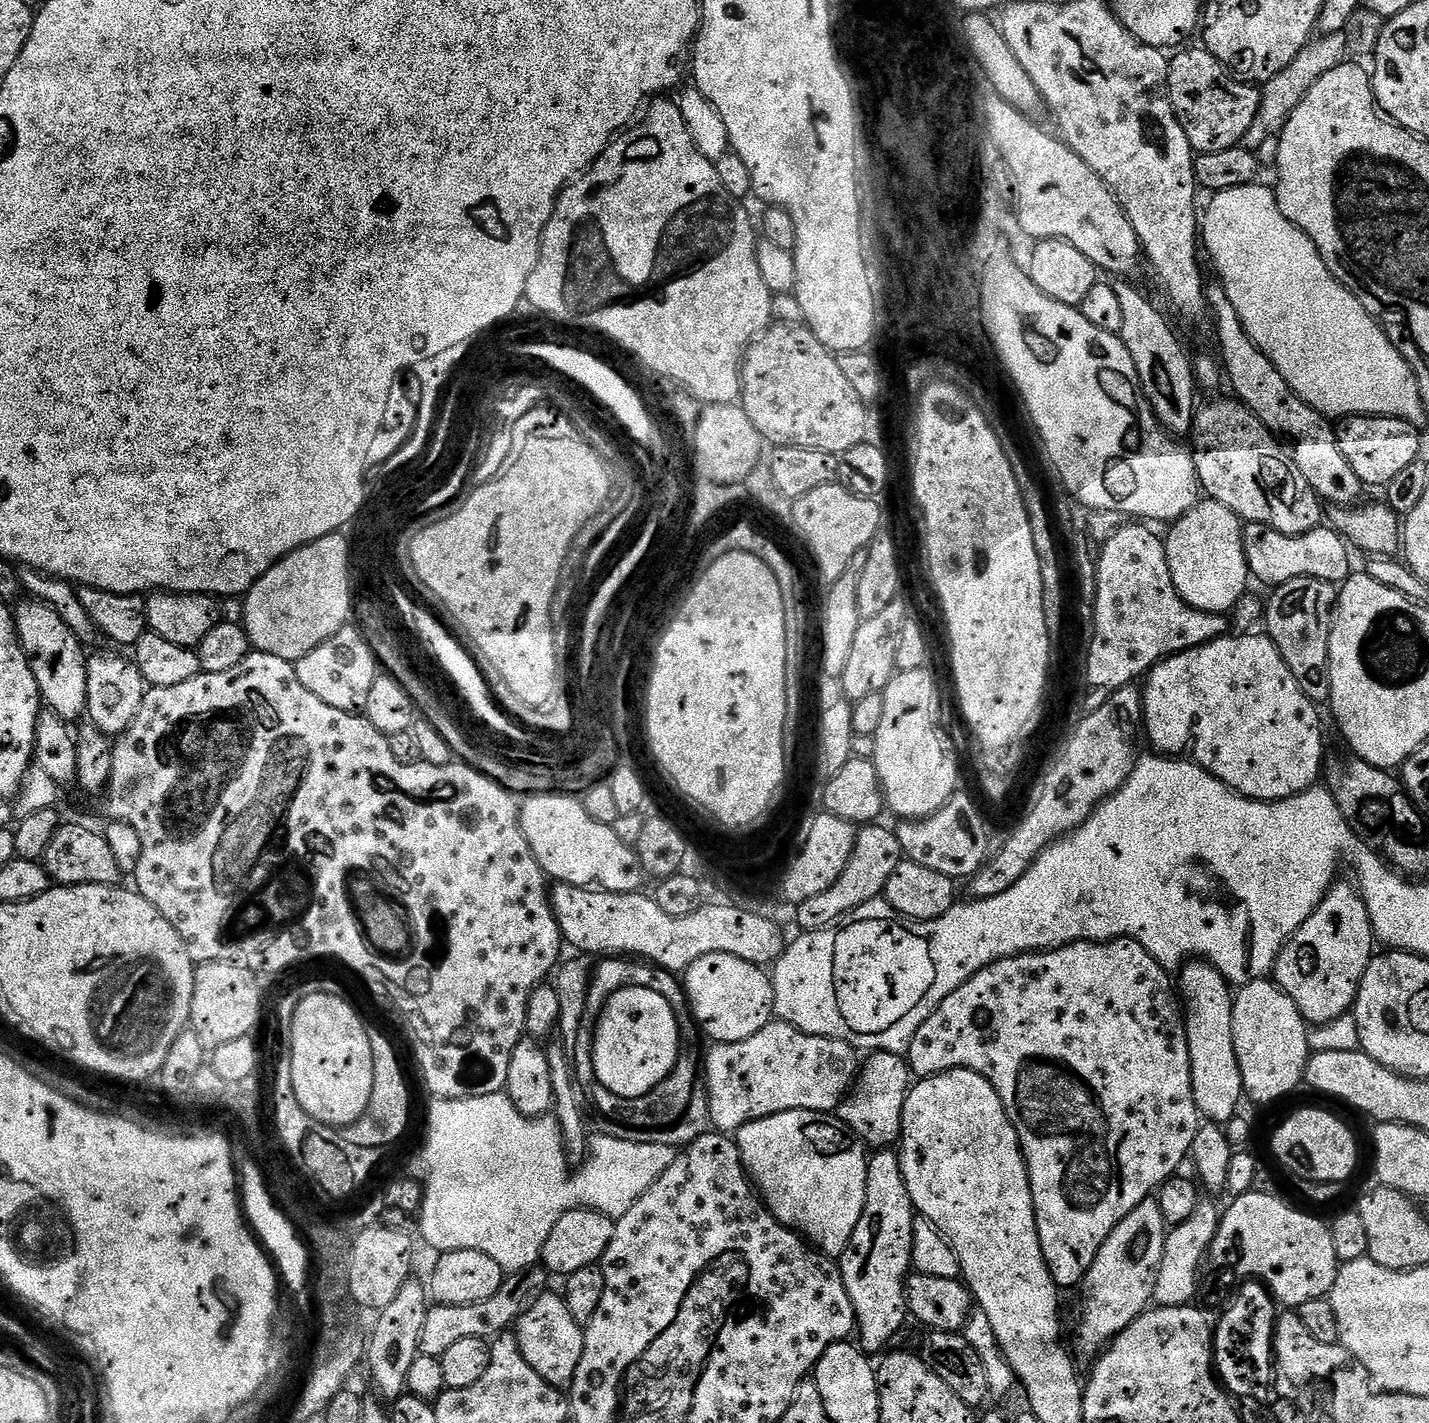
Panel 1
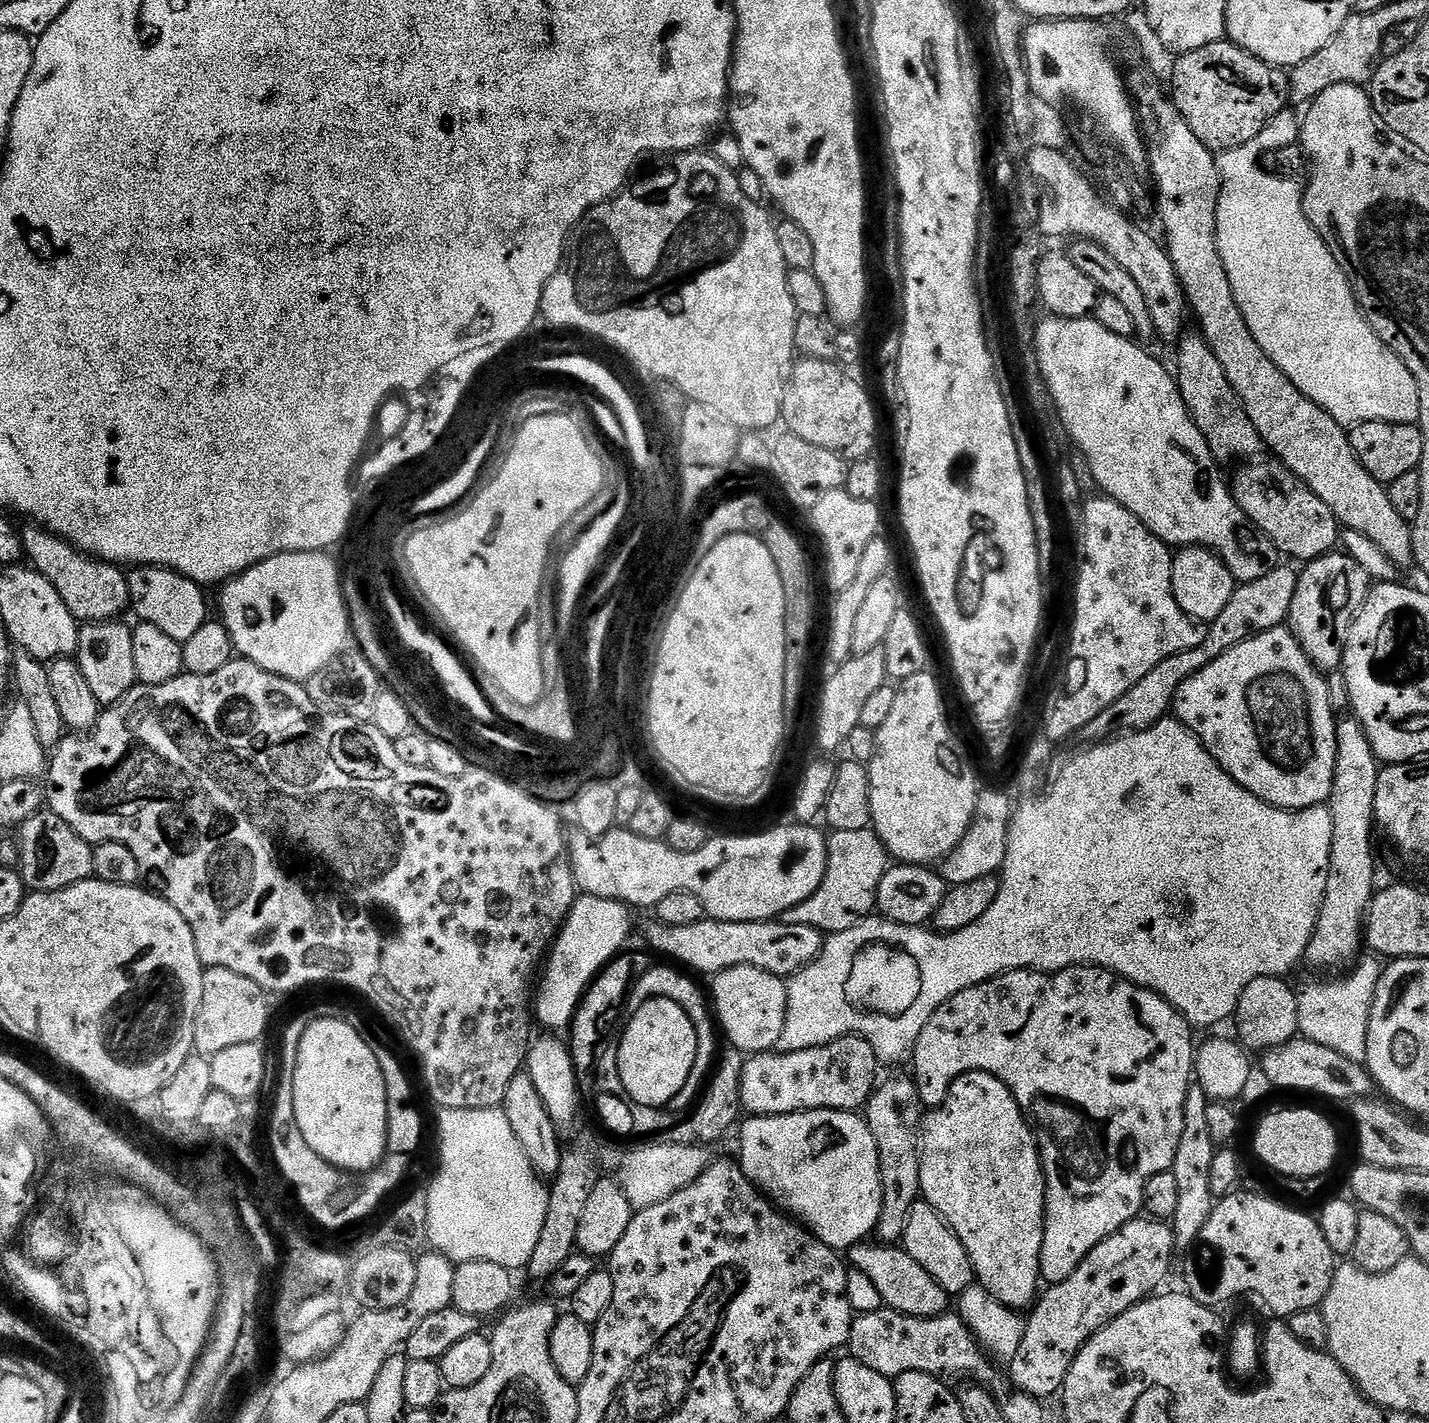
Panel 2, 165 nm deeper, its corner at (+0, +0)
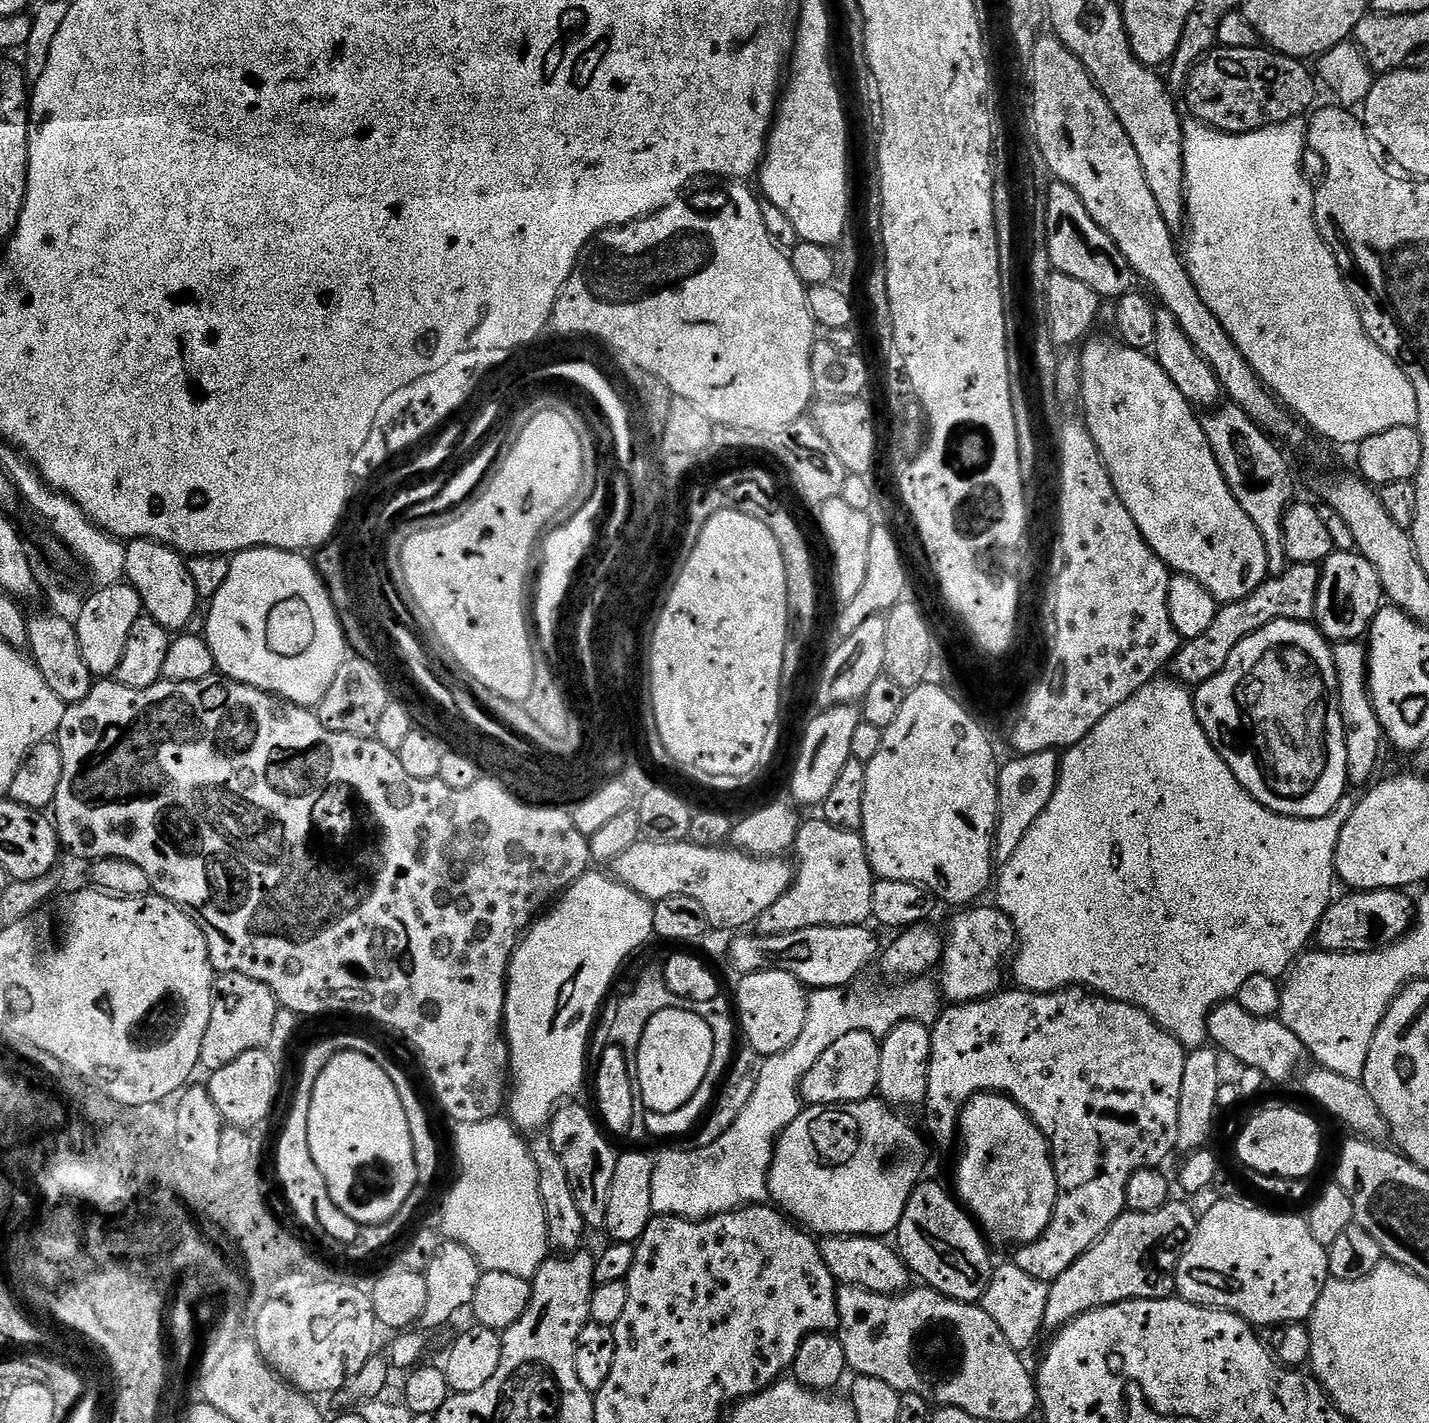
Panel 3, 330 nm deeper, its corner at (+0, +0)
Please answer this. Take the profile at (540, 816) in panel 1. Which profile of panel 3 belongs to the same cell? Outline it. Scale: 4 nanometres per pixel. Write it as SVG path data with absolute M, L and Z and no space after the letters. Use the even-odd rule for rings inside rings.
M641 839L634 846L630 846L630 850L626 850L626 854L621 856L614 861L614 871L615 879L619 880L620 883L625 884L627 888L632 888L640 896L645 896L649 902L655 902L661 900L662 898L670 898L674 894L682 894L686 898L694 898L694 902L702 902L702 906L706 910L706 918L708 919L709 925L713 929L716 928L740 928L736 930L744 930L747 924L755 925L759 921L762 914L766 914L766 910L770 910L770 906L774 906L774 902L778 902L778 898L782 898L782 894L786 894L786 890L791 886L794 879L794 868L791 863L787 864L787 859L778 856L769 856L767 858L763 856L750 856L747 852L739 849L733 848L731 846L721 846L719 848L703 848L697 844L691 842L685 842L679 840L678 842L654 842L653 840Z

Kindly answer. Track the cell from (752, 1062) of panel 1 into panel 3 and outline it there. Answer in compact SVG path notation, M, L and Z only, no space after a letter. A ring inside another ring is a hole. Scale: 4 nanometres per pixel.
M851 1032L838 1038L814 1066L810 1074L800 1083L800 1099L805 1105L813 1104L856 1104L859 1100L870 1100L877 1095L878 1058L880 1040L869 1032Z

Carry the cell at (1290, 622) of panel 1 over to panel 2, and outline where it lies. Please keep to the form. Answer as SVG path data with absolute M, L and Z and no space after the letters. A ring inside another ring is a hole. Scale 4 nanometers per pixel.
M1340 550L1307 561L1299 569L1286 627L1318 671L1332 674L1343 665L1344 639L1348 636L1353 618L1364 605L1369 587L1366 570Z

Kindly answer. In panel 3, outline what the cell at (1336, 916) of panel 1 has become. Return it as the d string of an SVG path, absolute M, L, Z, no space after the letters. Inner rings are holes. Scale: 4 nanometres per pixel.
M1346 640L1333 647L1332 657L1336 667L1336 685L1346 738L1348 782L1352 786L1368 786L1373 783L1372 775L1380 764L1380 743L1383 745L1386 740L1382 726L1378 722L1378 714L1372 705L1372 696L1368 693L1368 650L1363 643Z

